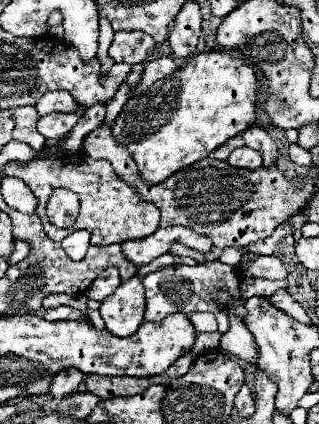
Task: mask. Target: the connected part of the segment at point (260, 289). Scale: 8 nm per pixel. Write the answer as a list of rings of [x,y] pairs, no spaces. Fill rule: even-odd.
[[[251,277],[251,281],[243,281],[243,279],[241,279],[239,285],[241,285],[239,289],[241,289],[241,297],[243,297],[243,299],[253,297],[253,295],[271,297],[273,291],[287,287],[285,281],[267,281],[267,279],[257,279],[257,277]]]

